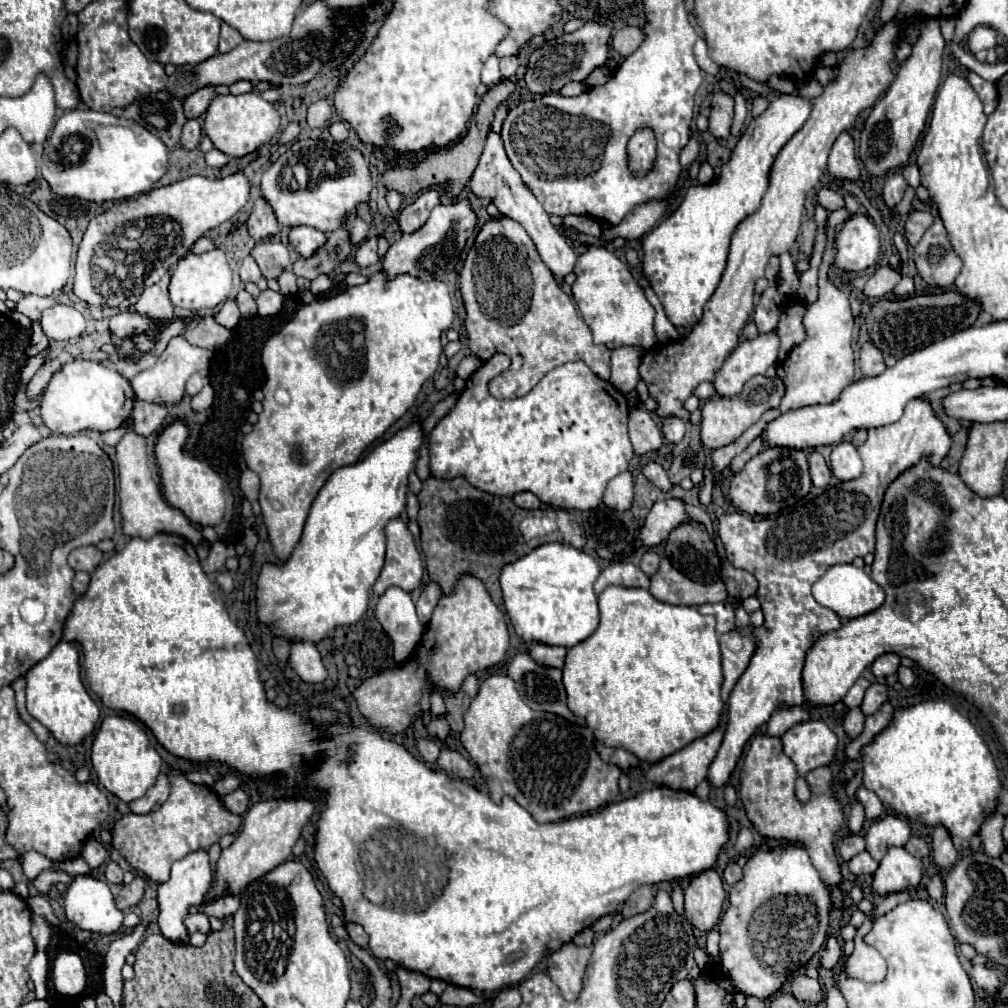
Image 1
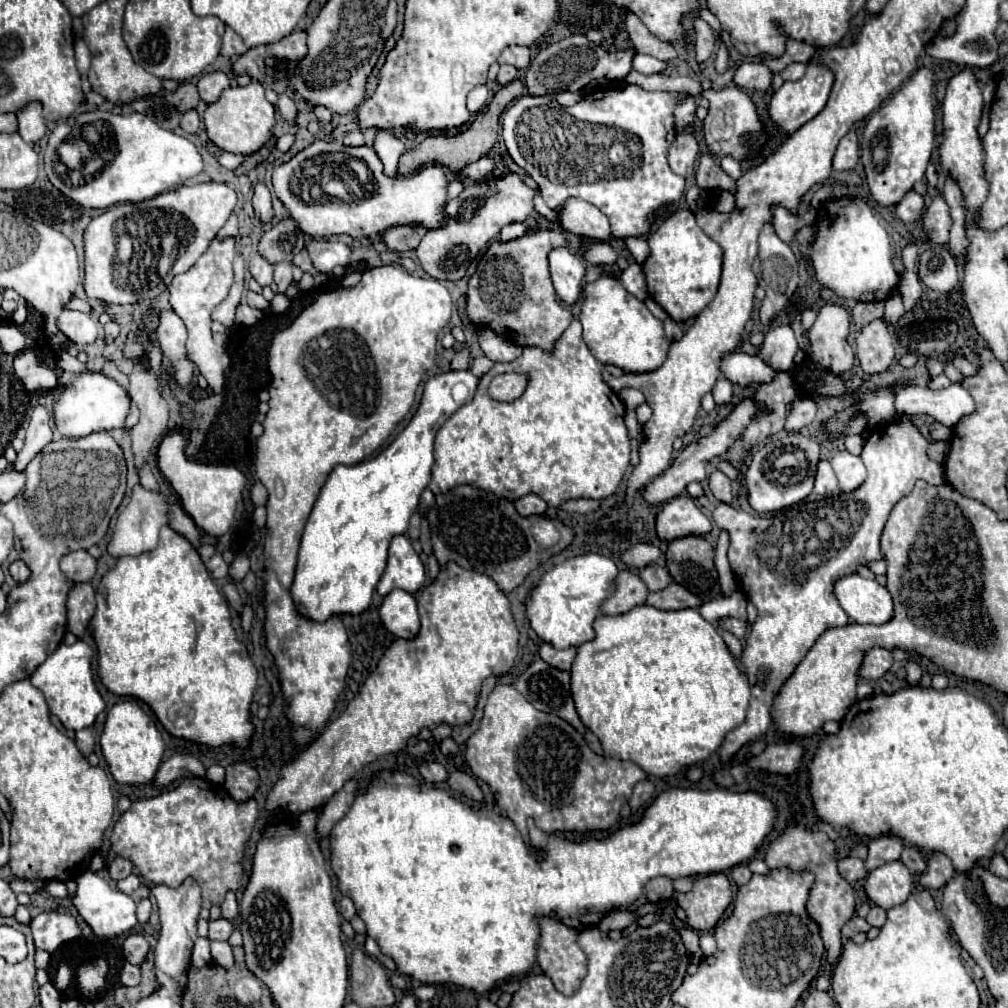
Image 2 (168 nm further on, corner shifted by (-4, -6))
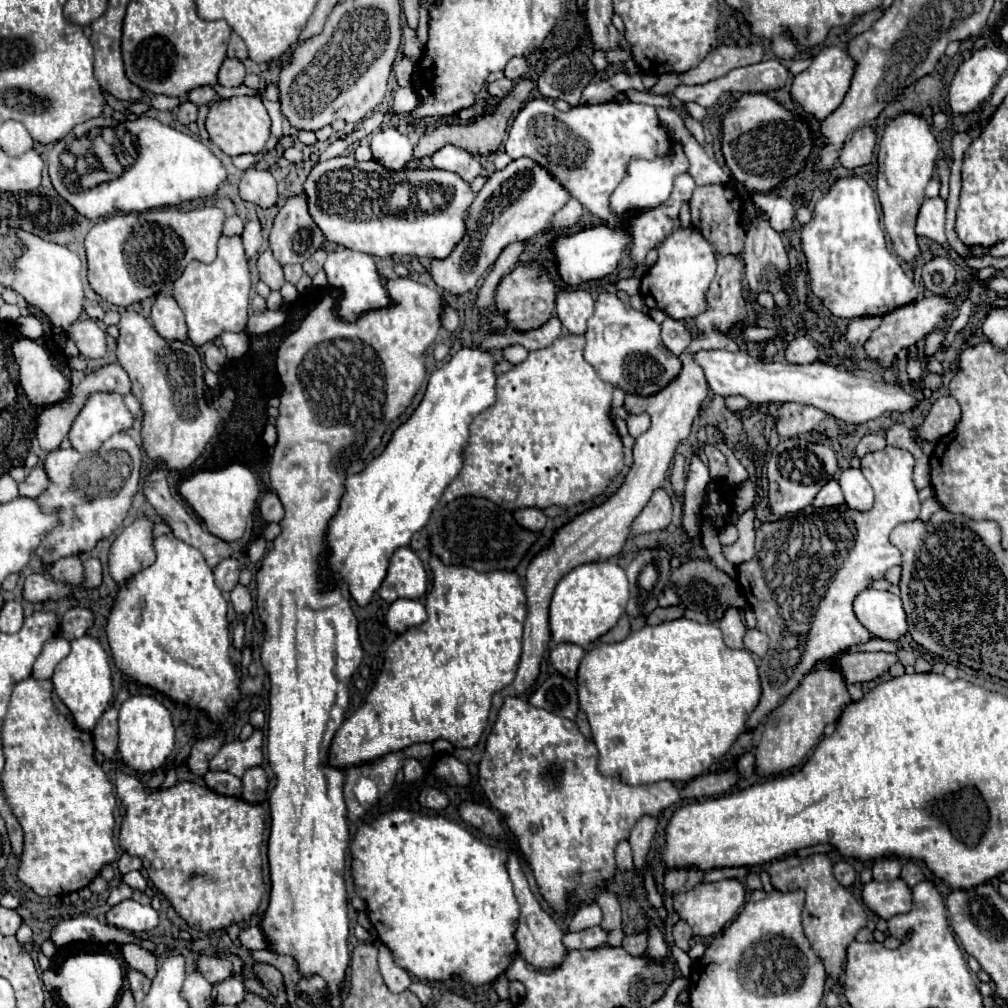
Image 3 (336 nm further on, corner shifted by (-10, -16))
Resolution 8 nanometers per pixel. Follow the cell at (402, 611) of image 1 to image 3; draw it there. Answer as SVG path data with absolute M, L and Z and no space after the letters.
M400 598L396 602L390 604L388 614L386 614L386 624L392 632L406 632L408 626L416 626L422 624L426 620L426 610L422 606L422 602L418 600L408 600L408 598Z

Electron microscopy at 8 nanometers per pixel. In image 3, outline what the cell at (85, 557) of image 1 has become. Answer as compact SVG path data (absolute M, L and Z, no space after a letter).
M68 556L68 558L60 558L56 560L50 568L48 568L50 576L54 580L64 580L70 584L80 584L82 582L82 560L78 556Z

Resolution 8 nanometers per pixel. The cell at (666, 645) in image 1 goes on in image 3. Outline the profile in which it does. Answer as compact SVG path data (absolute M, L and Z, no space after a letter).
M678 618L674 622L664 622L660 626L644 626L638 632L632 632L626 640L616 642L616 644L598 644L580 662L578 670L578 700L580 708L586 712L590 728L592 728L592 738L598 748L598 772L604 776L618 776L624 780L624 784L630 786L642 786L642 784L654 784L660 780L672 780L672 782L690 782L692 778L704 774L714 760L722 758L732 742L742 734L746 728L746 720L756 708L762 692L760 692L760 678L758 678L758 668L756 662L752 660L752 654L746 650L734 650L728 648L722 640L722 632L716 624L700 624L694 620Z

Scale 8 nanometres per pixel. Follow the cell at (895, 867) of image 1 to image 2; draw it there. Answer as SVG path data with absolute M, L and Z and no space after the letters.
M900 860L886 862L886 866L872 870L866 878L866 884L864 884L868 898L884 910L906 902L912 888L914 888L912 874L904 866L904 862L900 862Z

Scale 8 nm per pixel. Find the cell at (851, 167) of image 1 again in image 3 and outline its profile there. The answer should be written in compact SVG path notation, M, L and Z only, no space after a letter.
M864 126L864 128L858 128L850 140L844 142L844 148L840 152L840 164L844 168L858 168L858 166L864 166L872 160L872 154L874 154L874 148L876 148L876 134L870 126Z

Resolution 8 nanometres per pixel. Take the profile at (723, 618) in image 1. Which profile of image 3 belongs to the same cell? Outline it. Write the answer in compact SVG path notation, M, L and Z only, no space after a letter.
M746 630L746 636L744 636L744 646L752 652L752 654L756 654L758 658L762 658L764 654L766 654L766 650L768 650L768 636L764 634L764 632L760 632L760 630Z

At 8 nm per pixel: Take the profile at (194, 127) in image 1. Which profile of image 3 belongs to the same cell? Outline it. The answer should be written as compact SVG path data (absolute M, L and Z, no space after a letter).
M182 102L180 108L178 108L178 122L180 124L190 124L190 122L196 122L196 116L198 116L198 106L192 104L192 102Z

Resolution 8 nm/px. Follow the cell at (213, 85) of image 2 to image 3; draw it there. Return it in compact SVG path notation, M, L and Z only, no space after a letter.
M226 58L224 64L220 66L220 72L218 72L218 84L226 86L226 88L240 86L244 82L244 76L246 76L246 70L244 70L242 60Z

